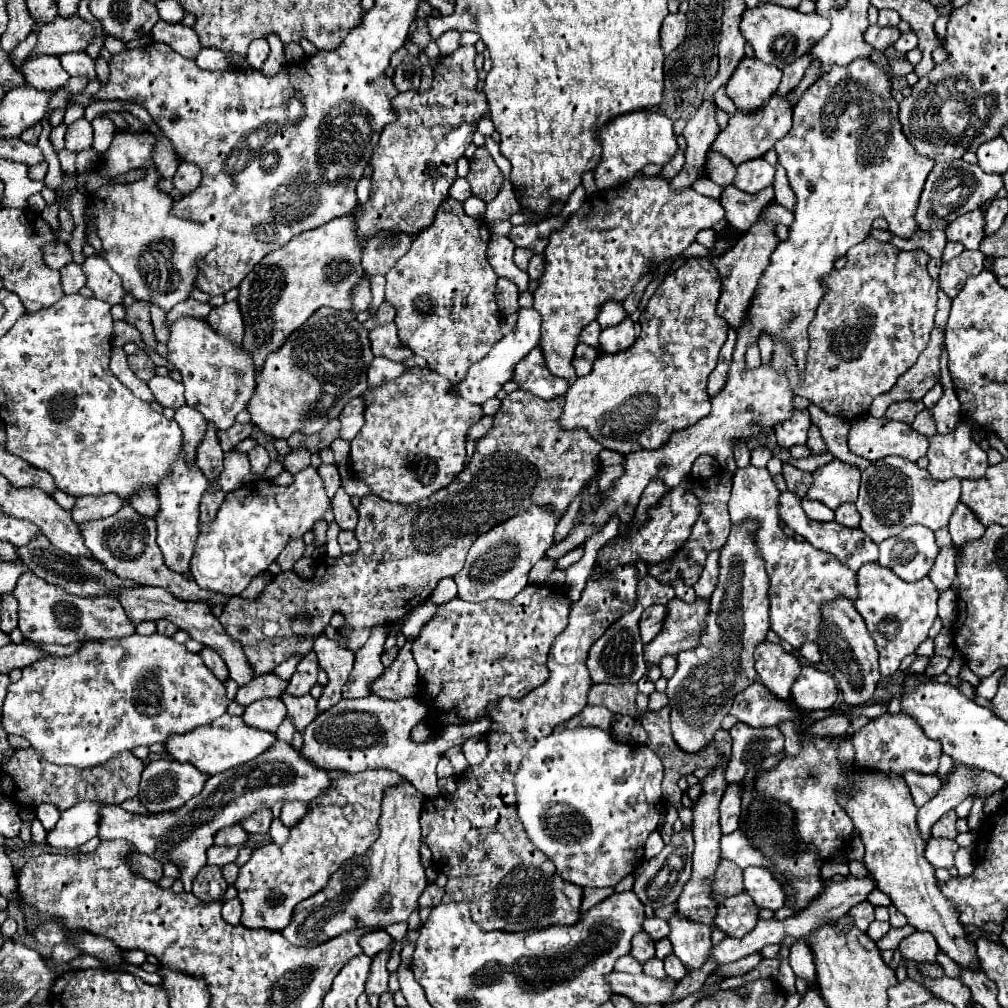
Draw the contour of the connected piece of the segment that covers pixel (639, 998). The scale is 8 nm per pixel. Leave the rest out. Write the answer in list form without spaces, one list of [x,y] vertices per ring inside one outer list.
[[[613,971],[607,981],[611,985],[611,993],[625,995],[633,1003],[643,1003],[643,1005],[667,1001],[675,989],[675,981],[671,981],[669,977],[661,981],[647,975],[627,975]]]

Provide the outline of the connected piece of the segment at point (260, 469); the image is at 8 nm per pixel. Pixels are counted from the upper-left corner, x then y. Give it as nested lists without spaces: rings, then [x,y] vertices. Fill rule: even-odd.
[[[257,445],[253,451],[249,451],[249,461],[251,461],[251,469],[253,469],[253,473],[257,473],[257,475],[263,475],[265,473],[265,469],[269,467],[269,455],[267,455],[267,451],[261,447],[261,445]]]

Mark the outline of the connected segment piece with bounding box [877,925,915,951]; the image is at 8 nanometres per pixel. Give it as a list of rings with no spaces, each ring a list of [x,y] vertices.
[[[905,925],[905,927],[899,927],[899,929],[893,929],[893,927],[891,927],[889,933],[877,941],[877,947],[879,947],[881,951],[885,951],[885,949],[895,951],[895,949],[899,947],[901,939],[905,939],[905,937],[911,935],[911,933],[915,933],[915,927],[911,927],[911,925]]]

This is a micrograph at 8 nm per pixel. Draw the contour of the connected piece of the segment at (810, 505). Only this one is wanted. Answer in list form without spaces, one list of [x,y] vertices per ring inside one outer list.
[[[803,499],[801,501],[801,507],[803,507],[803,511],[811,517],[811,519],[815,519],[815,521],[833,521],[835,519],[835,511],[831,511],[827,505],[823,505],[823,503],[819,503],[819,501],[811,501],[811,499]]]

